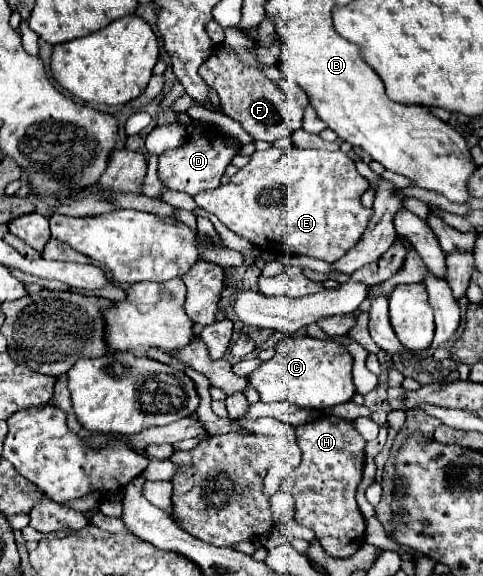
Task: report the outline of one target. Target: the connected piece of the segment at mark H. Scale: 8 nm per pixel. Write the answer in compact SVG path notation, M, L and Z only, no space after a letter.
M324 416L310 424L296 428L298 446L302 450L302 462L280 484L282 492L290 492L296 510L294 520L316 534L316 540L324 552L332 558L348 558L364 544L364 516L354 500L356 486L364 468L364 438L348 434L354 430L350 420L336 416Z

